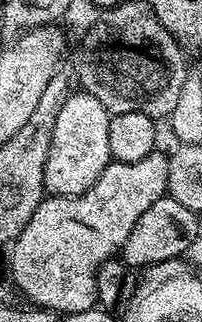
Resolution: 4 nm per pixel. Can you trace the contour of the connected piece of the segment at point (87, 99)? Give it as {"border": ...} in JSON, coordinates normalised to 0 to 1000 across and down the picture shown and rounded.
{"border":[[[416,280],[366,283],[312,317],[252,429],[252,466],[223,516],[223,590],[267,609],[406,609],[550,503],[530,453],[530,391],[545,348],[510,317]]]}

